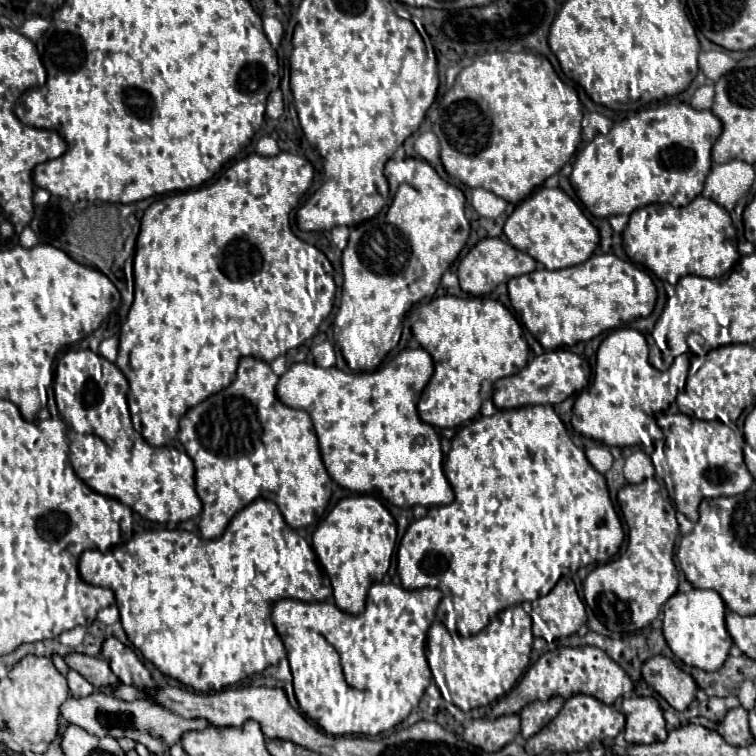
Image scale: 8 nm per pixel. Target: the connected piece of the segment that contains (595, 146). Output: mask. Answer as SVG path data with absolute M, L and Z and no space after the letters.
M660 104L654 110L636 112L632 118L616 122L610 132L598 134L588 146L584 146L574 162L570 182L576 196L596 218L610 218L616 214L632 214L636 208L652 202L668 202L672 206L690 204L704 186L704 178L712 168L710 150L722 132L720 120L710 110L696 110L690 104Z

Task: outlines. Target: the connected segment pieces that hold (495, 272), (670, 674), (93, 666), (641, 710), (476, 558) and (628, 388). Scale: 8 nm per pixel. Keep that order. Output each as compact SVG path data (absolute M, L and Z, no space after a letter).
M484 238L460 260L458 280L460 280L462 292L472 296L484 296L484 294L490 294L500 282L508 282L514 276L530 274L532 270L536 270L536 260L532 256L516 250L514 246L510 246L500 238Z
M656 656L650 658L641 668L643 680L650 682L650 686L676 710L686 710L698 692L694 678L682 672L670 658Z
M72 652L72 654L66 654L64 660L72 670L76 670L82 678L86 678L96 690L118 686L118 678L110 670L110 664L104 658L92 658L92 656Z
M630 696L622 702L626 716L624 738L628 744L652 744L668 736L662 708L654 696Z
M550 404L522 406L516 410L498 410L492 416L480 416L480 418L474 419L459 429L452 438L452 448L444 462L444 474L446 474L450 486L454 488L454 494L456 494L454 502L448 506L432 506L424 518L414 520L408 526L404 538L400 540L396 556L398 556L398 574L400 574L404 588L414 590L414 588L430 586L430 588L442 590L443 597L438 606L437 616L452 634L456 633L461 636L478 634L482 628L488 626L490 618L494 618L500 610L522 604L526 600L536 600L538 596L548 594L560 578L571 578L581 567L608 562L612 556L618 554L618 548L624 540L624 530L622 530L620 518L610 502L604 476L590 466L590 462L584 456L584 450L574 446L566 426L562 424L562 420L558 418L558 414L554 412L554 408Z
M618 328L610 332L600 344L596 353L594 382L576 397L572 428L592 440L598 440L606 446L651 446L656 440L664 438L661 428L655 421L655 413L667 410L676 400L677 395L684 390L690 366L688 353L680 354L674 359L667 371L659 371L648 362L648 344L646 338L634 328Z

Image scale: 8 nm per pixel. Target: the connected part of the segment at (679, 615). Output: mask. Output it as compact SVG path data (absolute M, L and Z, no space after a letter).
M690 590L686 594L674 594L664 604L664 620L662 620L662 632L664 638L674 652L676 658L680 658L688 666L696 666L702 670L718 670L732 646L732 638L726 632L724 624L726 606L714 590Z

